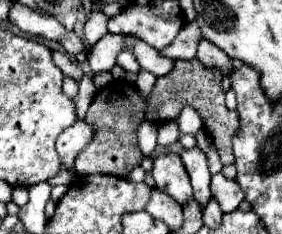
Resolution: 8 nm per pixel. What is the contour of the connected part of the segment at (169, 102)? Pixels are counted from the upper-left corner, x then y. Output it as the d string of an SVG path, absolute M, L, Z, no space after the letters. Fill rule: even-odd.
M198 58L192 60L174 60L172 72L166 76L156 78L156 84L148 98L142 98L138 88L130 86L128 90L120 94L112 94L112 90L104 90L92 100L86 122L94 126L96 134L92 142L78 154L76 158L76 172L78 174L112 174L126 178L132 168L136 168L142 162L142 152L136 142L136 128L142 122L162 124L176 120L180 110L184 106L192 106L204 120L204 130L210 134L210 140L214 142L222 164L234 164L234 152L232 152L232 138L240 132L240 120L236 110L228 110L224 104L224 90L222 90L222 74L216 72L216 68L210 68L200 64Z

